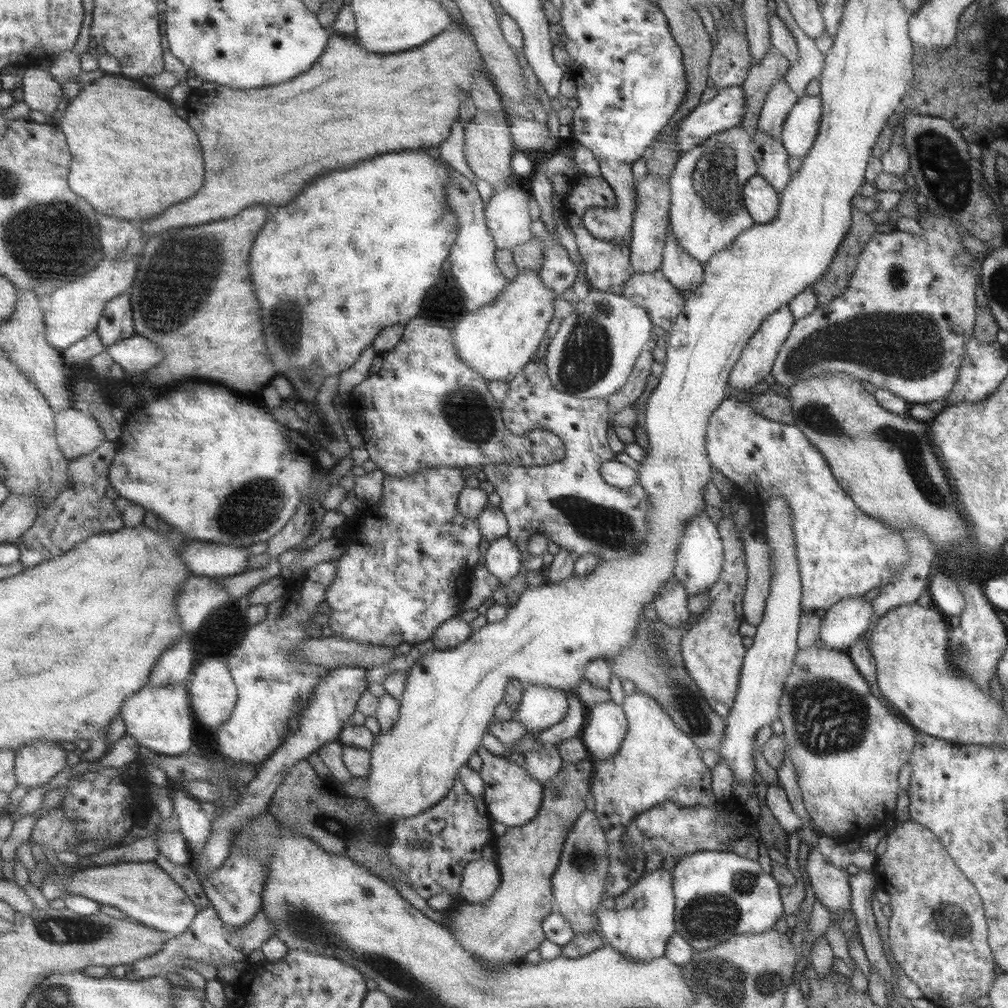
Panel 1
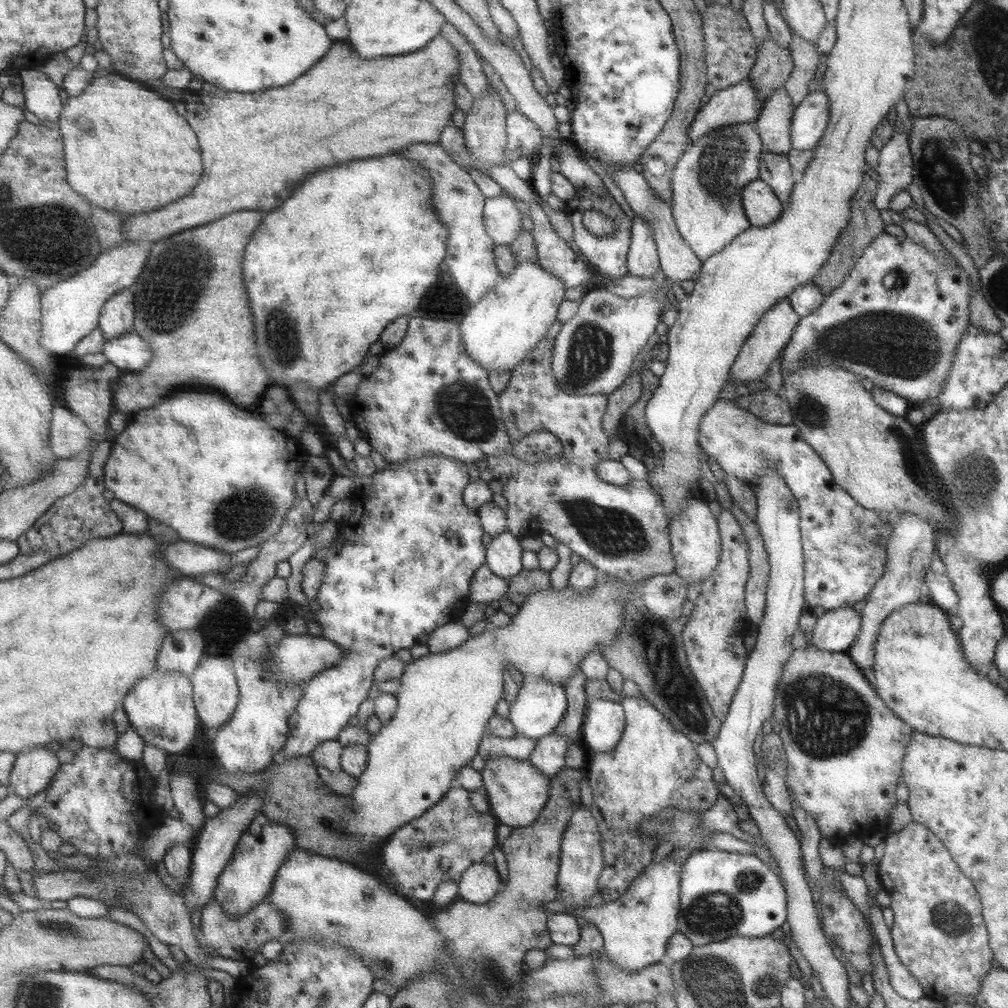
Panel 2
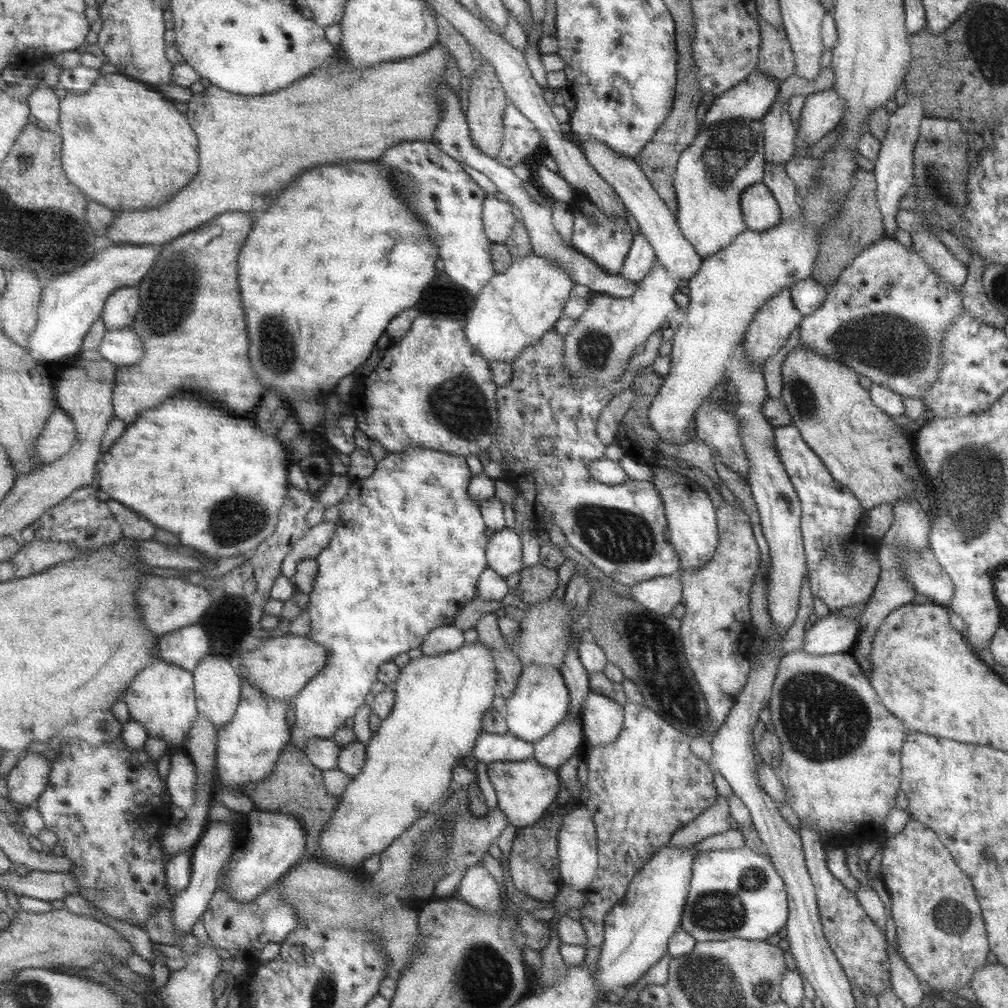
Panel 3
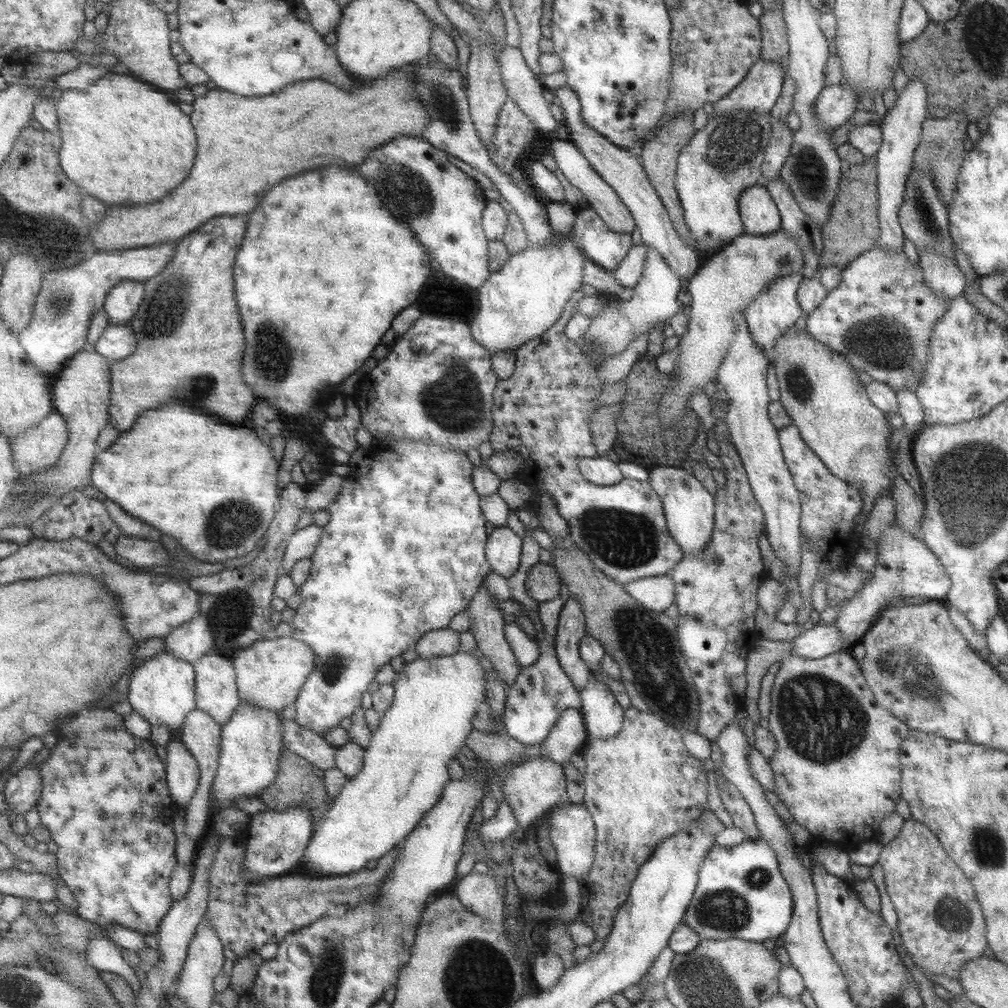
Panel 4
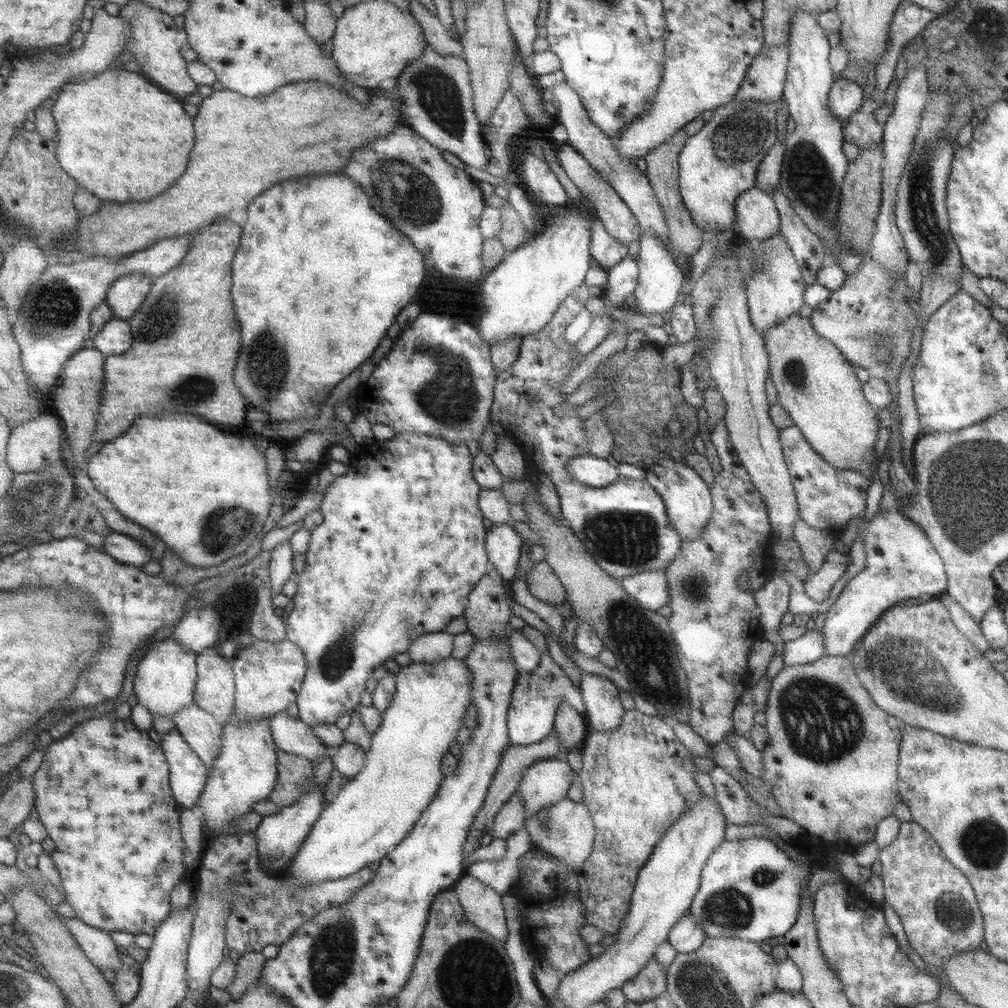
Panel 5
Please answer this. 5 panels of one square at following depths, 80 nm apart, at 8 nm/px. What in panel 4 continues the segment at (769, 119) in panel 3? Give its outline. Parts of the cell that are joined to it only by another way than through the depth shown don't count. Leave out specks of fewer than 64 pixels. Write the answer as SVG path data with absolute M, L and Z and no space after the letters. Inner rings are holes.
M769 116L772 125L772 138L770 144L765 148L765 157L762 163L762 176L760 185L767 183L767 180L775 179L781 174L786 159L790 156L792 147L792 135L794 130L790 129L787 121L780 121L774 116Z

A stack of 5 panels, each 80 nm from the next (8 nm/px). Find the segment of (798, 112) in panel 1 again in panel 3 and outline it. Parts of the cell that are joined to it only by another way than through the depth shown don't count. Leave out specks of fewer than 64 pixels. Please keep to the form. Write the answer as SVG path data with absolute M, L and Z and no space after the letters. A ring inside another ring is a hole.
M822 90L805 98L797 136L814 146L836 129L844 115L844 101L834 91Z

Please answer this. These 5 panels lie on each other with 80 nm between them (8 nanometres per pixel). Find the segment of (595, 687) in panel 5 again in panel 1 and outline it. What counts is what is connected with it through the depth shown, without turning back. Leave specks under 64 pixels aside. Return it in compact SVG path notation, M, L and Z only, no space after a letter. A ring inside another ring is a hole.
M610 700L588 706L588 720L580 734L593 761L607 763L622 746L628 723L623 706Z

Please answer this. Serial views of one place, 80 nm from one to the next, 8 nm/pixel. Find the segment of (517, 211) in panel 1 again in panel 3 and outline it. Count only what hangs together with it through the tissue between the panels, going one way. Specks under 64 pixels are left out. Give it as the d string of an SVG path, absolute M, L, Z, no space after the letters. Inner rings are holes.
M487 197L483 203L483 225L485 233L493 243L504 243L508 240L517 214L510 203L502 202L495 197Z

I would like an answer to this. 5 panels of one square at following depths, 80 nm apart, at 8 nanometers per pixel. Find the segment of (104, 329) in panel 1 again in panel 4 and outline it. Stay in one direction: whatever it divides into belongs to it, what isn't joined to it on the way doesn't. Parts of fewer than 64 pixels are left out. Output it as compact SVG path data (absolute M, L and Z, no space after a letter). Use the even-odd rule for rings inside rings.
M126 280L110 291L105 309L114 324L130 323L146 298L146 281Z

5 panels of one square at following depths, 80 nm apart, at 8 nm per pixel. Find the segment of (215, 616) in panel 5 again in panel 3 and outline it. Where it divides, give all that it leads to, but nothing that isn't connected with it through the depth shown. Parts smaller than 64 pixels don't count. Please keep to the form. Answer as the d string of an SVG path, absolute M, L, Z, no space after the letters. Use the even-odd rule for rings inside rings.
M193 625L173 633L160 636L160 659L177 664L190 672L201 665L212 650L212 638L202 626Z

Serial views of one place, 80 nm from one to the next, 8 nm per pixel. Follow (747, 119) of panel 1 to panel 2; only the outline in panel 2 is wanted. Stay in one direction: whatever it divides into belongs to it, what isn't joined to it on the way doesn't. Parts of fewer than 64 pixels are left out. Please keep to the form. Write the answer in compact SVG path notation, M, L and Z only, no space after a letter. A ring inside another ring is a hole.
M767 38L757 52L757 59L748 76L760 101L783 88L794 70L794 60L788 46L780 46L775 38Z

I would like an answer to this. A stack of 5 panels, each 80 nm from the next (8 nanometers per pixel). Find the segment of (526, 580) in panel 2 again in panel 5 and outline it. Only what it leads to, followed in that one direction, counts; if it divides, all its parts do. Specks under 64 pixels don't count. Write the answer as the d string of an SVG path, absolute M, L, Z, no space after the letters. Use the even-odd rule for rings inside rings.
M545 561L534 563L534 568L527 573L527 585L531 595L554 606L562 605L567 598L562 582Z

